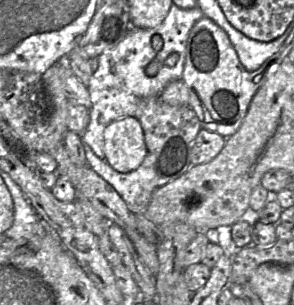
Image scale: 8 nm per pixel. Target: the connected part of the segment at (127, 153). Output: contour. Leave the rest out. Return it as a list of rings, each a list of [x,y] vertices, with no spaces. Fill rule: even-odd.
[[[136,117],[111,122],[104,130],[104,159],[116,171],[137,169],[148,153],[143,128]]]

